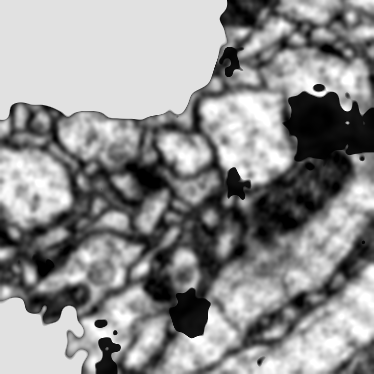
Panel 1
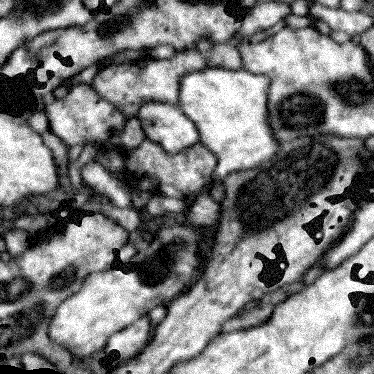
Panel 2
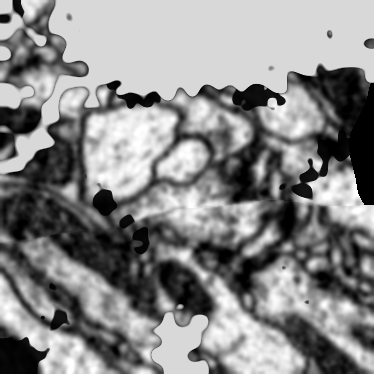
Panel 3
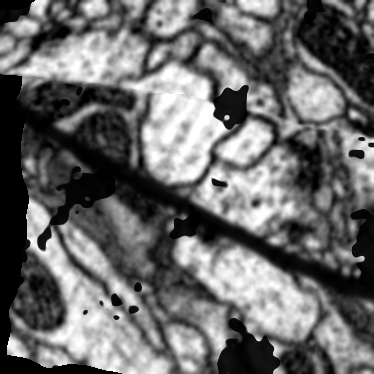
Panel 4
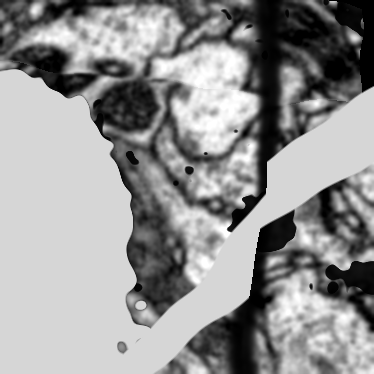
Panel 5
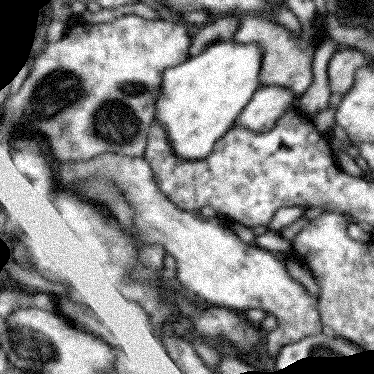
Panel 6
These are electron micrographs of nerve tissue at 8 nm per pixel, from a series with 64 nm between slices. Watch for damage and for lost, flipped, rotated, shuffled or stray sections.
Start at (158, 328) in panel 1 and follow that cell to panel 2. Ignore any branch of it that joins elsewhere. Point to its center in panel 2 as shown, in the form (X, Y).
(126, 343)

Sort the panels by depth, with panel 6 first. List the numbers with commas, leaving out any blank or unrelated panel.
6, 5, 4, 3, 2, 1

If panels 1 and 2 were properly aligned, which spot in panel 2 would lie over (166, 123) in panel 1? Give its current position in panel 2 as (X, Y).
(157, 107)

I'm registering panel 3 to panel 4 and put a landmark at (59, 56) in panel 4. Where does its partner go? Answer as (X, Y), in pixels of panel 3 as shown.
(36, 80)

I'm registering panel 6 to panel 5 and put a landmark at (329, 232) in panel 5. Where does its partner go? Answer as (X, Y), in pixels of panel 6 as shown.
(337, 175)

